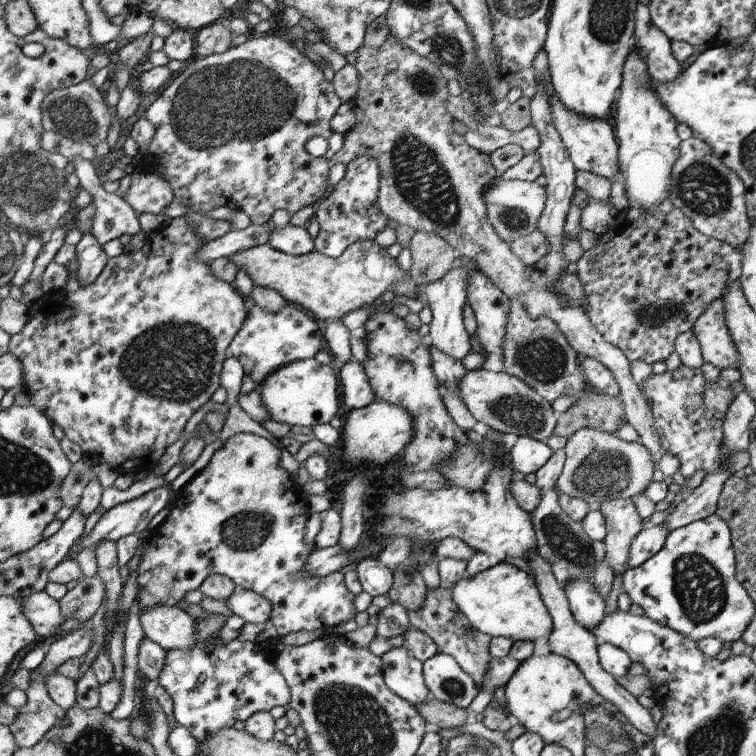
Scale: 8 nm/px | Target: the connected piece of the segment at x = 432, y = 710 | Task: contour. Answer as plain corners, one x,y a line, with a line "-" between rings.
434,696
417,704
416,708
428,724
436,724
442,729
458,728
470,721
467,709
448,704

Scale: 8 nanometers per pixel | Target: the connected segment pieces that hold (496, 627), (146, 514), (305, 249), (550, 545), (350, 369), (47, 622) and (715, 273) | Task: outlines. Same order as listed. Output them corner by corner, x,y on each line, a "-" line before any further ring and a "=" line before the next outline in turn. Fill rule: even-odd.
500,562
479,575
460,580
450,590
454,602
473,627
488,636
534,643
552,634
553,618
542,600
534,576
513,564
=
155,488
138,498
107,510
90,535
78,540
81,551
84,548
92,549
106,539
116,542
122,536
140,534
160,510
170,505
169,494
167,488
=
287,225
276,227
270,233
268,244
289,255
303,255
315,249
315,240
306,226
=
542,489
541,501
531,516
537,538
537,551
548,561
560,586
568,585
573,579
590,580
594,571
605,560
605,542
593,541
582,528
581,522
572,520
559,503
556,489
=
355,359
348,361
340,369
340,382
343,388
343,402
350,410
364,408
375,399
364,367
=
45,590
31,594
21,601
23,611
34,624
38,636
43,636
43,638
54,636
60,630
60,625
67,620
62,614
59,601
54,600
54,597
=
666,199
654,211
647,211
642,207
636,208
636,206
625,210
623,218
614,227
614,230
601,235
590,250
583,252
583,255
577,262
577,276
583,284
585,294
588,295
588,302
590,302
588,316
590,316
594,328
597,328
604,340
620,348
629,361
644,360
644,362
652,365
654,362
665,361
672,352
675,352
675,340
678,336
686,331
690,331
694,326
695,320
710,306
710,303
713,300
720,299
725,288
731,282
739,280
742,274
742,259
743,256
740,250
714,237
702,234
692,224
692,221
670,202
670,199

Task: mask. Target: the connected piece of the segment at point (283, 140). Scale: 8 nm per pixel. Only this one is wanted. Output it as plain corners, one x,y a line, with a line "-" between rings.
281,33
276,34
276,36
252,38
252,40
247,40
244,44
230,47
222,54
196,57
192,61
188,63
185,70
179,71
176,78
170,80
162,94
145,111
144,117
155,126
155,133
148,143
145,156
141,158
142,161
139,163
133,162
134,172
144,173
148,168
152,170
152,173
167,180
172,187
175,198
184,203
192,212
202,212
206,215
218,207
243,210
250,217
251,223
258,226
270,221
272,214
276,210
280,210
280,208
294,214
304,206
314,206
313,204
326,194
326,188
329,186
330,180
331,163
324,156
313,157
306,151
304,146
313,136
323,136
326,140
332,136
330,120
332,120
332,116
336,114
336,110
340,108
340,105
343,104
342,99
336,96
336,91
332,88
332,82
326,82
324,74
310,62
308,57
304,58
296,50
294,42

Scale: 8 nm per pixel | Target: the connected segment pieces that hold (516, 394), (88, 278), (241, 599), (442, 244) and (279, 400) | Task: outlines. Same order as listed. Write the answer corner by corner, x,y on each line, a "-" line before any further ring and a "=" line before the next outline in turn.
480,369
467,372
459,387
468,410
482,424
499,430
501,433
530,437
544,444
547,444
548,439
553,435
558,415
553,411
551,403
518,377
508,375
504,371
494,373
=
92,233
83,234
82,240
75,247
77,248
76,259
79,262
77,277
86,286
97,280
109,259
103,246
=
237,588
227,601
233,614
244,618
246,623
264,626
265,622
271,618
271,600
250,589
=
415,231
409,249
413,260
409,275
418,287
446,276
458,260
455,248
436,233
=
316,359
297,360
277,368
257,387
261,394
269,418
288,426
308,426
313,428
329,423
340,410
338,378
330,366
318,364

